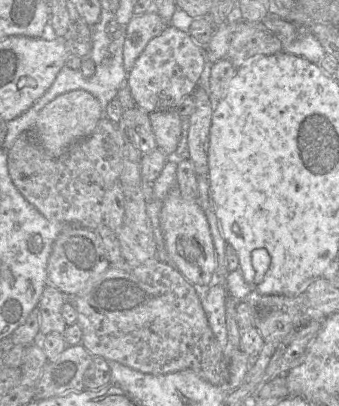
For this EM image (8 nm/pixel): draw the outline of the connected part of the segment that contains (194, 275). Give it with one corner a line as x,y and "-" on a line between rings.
176,187
164,200
159,215
160,228
171,264
194,285
208,285
215,280
216,257
213,238
205,213
196,201
181,195

